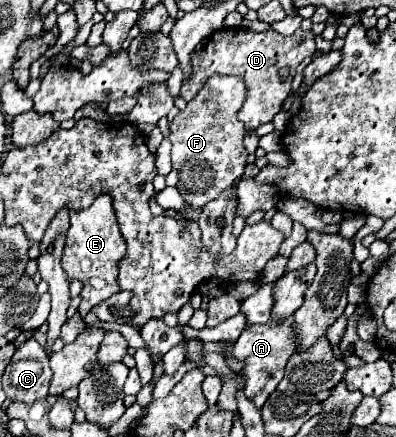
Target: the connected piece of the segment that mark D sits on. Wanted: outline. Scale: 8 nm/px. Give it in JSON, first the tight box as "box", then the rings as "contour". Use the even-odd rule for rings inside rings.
{"box":[180,28,316,130],"contour":[[[222,28],[222,30],[214,32],[214,36],[204,44],[202,50],[192,54],[194,74],[192,74],[192,80],[182,84],[180,96],[184,100],[192,100],[212,74],[240,76],[240,78],[244,78],[244,84],[246,84],[246,100],[244,100],[242,108],[238,110],[236,118],[240,122],[244,122],[246,130],[254,130],[256,126],[270,122],[280,112],[280,104],[290,94],[290,82],[292,82],[296,66],[306,56],[312,56],[314,52],[316,52],[316,46],[314,46],[312,32],[296,30],[292,36],[282,36],[274,30],[250,32],[250,30],[242,30],[242,28]],[[282,68],[290,70],[290,76],[284,80],[280,80]]]}

